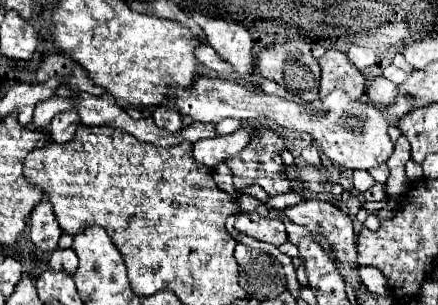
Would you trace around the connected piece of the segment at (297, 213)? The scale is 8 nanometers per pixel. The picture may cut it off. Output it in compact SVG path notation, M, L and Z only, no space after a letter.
M311 199L311 201L303 201L295 207L289 207L283 211L291 221L295 223L301 223L301 225L307 225L311 229L311 233L323 233L327 237L327 241L331 243L331 247L335 249L337 253L337 267L343 275L345 281L353 283L353 289L357 289L361 285L361 279L355 275L355 267L357 267L357 247L355 247L355 231L353 231L353 221L351 217L339 209L337 205L329 203L329 201L317 201L317 199Z

